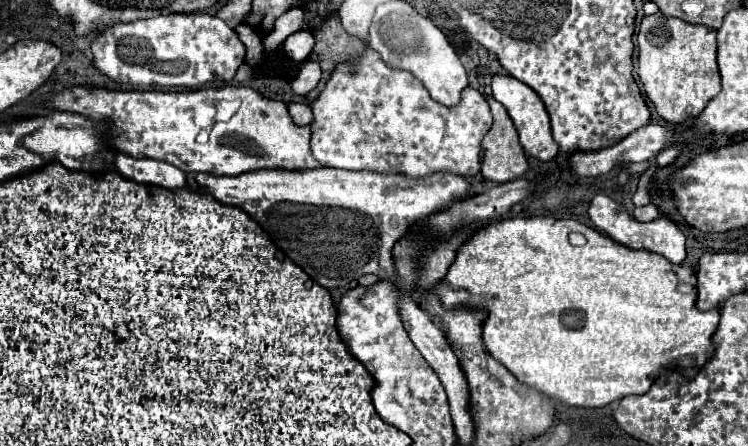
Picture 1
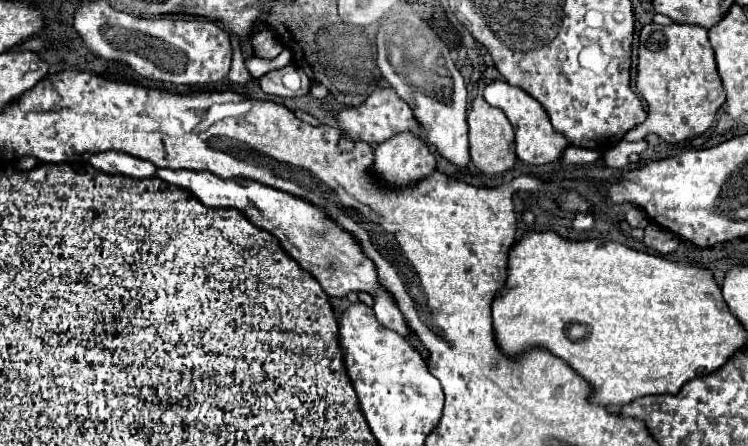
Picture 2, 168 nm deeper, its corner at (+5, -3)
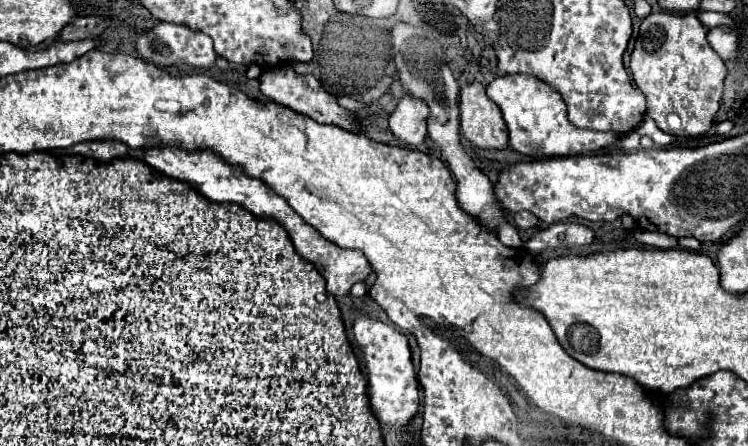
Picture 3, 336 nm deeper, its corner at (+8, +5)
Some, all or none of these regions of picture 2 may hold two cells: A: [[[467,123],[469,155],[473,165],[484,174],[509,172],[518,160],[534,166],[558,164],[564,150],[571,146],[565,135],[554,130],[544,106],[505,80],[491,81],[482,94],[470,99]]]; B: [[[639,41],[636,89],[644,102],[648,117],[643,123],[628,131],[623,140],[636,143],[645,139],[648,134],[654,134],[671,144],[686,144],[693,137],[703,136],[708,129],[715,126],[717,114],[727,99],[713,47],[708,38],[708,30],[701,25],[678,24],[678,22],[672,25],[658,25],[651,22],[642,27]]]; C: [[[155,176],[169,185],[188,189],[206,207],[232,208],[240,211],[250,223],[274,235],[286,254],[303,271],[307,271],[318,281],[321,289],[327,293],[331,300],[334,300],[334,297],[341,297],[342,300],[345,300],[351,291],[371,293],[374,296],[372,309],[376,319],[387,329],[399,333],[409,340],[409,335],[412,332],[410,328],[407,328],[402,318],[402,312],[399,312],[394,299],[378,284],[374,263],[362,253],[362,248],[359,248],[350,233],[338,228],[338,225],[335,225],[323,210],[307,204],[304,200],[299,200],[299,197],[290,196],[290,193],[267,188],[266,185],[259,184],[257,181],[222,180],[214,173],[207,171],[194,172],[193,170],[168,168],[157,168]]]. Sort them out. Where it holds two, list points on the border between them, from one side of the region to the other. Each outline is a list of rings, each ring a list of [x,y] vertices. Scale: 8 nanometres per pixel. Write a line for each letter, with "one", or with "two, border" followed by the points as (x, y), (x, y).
A: two, border (482, 94), (487, 102), (504, 113), (512, 125), (514, 151), (517, 160)
B: one
C: one

